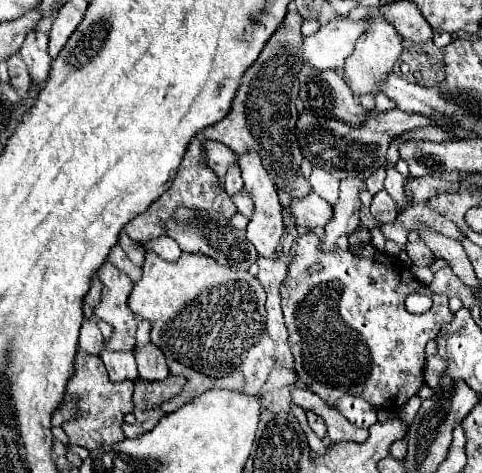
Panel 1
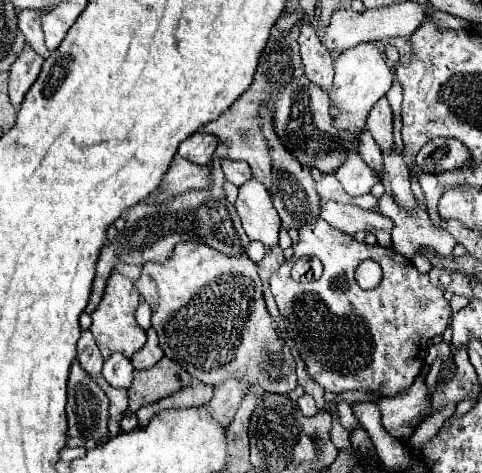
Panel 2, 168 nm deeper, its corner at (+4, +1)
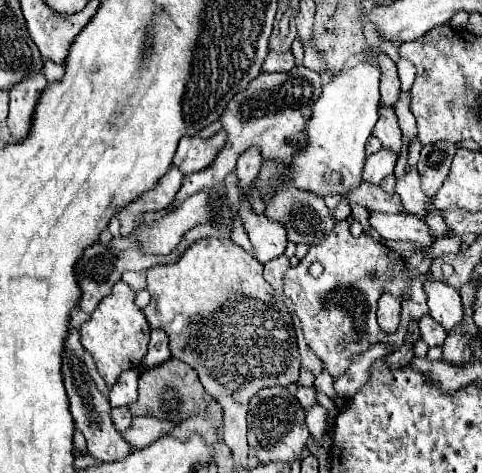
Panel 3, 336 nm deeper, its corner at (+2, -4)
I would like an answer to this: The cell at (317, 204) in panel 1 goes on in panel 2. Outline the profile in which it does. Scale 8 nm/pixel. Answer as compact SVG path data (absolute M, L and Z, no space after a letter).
M323 201L319 217L347 235L355 235L357 231L371 231L377 237L377 243L381 243L383 247L387 247L391 243L393 221L389 221L389 217L377 213L375 209L367 211L367 209L361 209L355 205Z

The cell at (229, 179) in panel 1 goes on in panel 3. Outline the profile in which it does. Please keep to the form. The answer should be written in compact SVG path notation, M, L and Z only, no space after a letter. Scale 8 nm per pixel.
M251 148L243 152L243 156L237 160L237 178L239 178L239 188L247 190L247 186L257 178L259 168L261 168L261 154L257 148Z

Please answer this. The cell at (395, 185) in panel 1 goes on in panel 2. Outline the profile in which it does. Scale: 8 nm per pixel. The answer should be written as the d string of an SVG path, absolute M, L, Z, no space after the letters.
M381 97L371 113L369 113L369 121L367 121L367 129L373 133L375 141L379 143L381 151L389 149L391 143L393 143L393 123L391 123L391 105L389 105L389 99L387 97Z

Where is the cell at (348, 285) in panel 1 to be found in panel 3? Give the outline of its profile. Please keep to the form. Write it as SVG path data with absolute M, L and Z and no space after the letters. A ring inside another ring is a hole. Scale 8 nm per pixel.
M341 220L335 222L331 234L321 244L311 246L307 256L285 272L283 292L293 302L295 312L299 312L307 346L321 358L323 370L333 378L339 378L349 370L353 356L367 352L373 344L383 342L393 346L393 352L405 344L411 322L419 322L427 314L427 280L429 274L413 276L397 252L375 242L371 236L361 234L359 238L353 238L347 220ZM313 262L323 264L323 274L319 278L313 278L307 272ZM383 292L401 298L403 312L395 334L385 334L377 324L377 300Z

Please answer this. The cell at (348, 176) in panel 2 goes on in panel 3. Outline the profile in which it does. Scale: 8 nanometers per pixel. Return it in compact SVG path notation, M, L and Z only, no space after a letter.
M383 148L377 154L367 156L363 166L363 182L379 186L385 176L393 174L395 162L397 162L397 156L391 150L383 150Z

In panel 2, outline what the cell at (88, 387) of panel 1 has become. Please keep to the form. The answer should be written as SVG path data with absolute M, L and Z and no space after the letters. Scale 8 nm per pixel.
M95 377L95 381L101 385L101 389L105 389L107 397L109 397L109 401L111 401L111 407L109 407L109 413L111 413L109 437L115 437L117 433L121 433L119 421L121 421L121 417L123 417L123 411L127 409L127 391L119 391L119 389L109 387L103 377Z

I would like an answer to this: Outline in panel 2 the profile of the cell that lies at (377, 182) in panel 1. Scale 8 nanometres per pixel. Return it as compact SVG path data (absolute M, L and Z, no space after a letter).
M367 129L361 133L361 139L359 139L359 145L357 145L357 151L359 151L359 155L363 157L363 161L365 161L367 165L371 165L373 169L377 169L379 173L383 171L381 149L379 149L379 145L375 143L373 135L371 135Z

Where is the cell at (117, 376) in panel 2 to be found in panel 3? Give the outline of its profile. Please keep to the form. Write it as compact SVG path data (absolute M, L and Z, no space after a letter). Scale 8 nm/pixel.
M135 368L119 374L115 386L111 386L111 392L109 392L109 402L113 408L127 406L137 400L137 378L139 378L139 372Z

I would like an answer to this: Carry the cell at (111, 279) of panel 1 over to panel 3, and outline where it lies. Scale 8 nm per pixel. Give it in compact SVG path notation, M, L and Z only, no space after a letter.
M117 282L113 286L113 292L105 296L95 312L91 314L91 320L81 326L81 344L87 352L95 358L97 370L103 376L105 384L111 386L117 376L129 368L137 368L147 354L149 344L149 324L145 314L135 306L135 290L131 290L125 282Z

